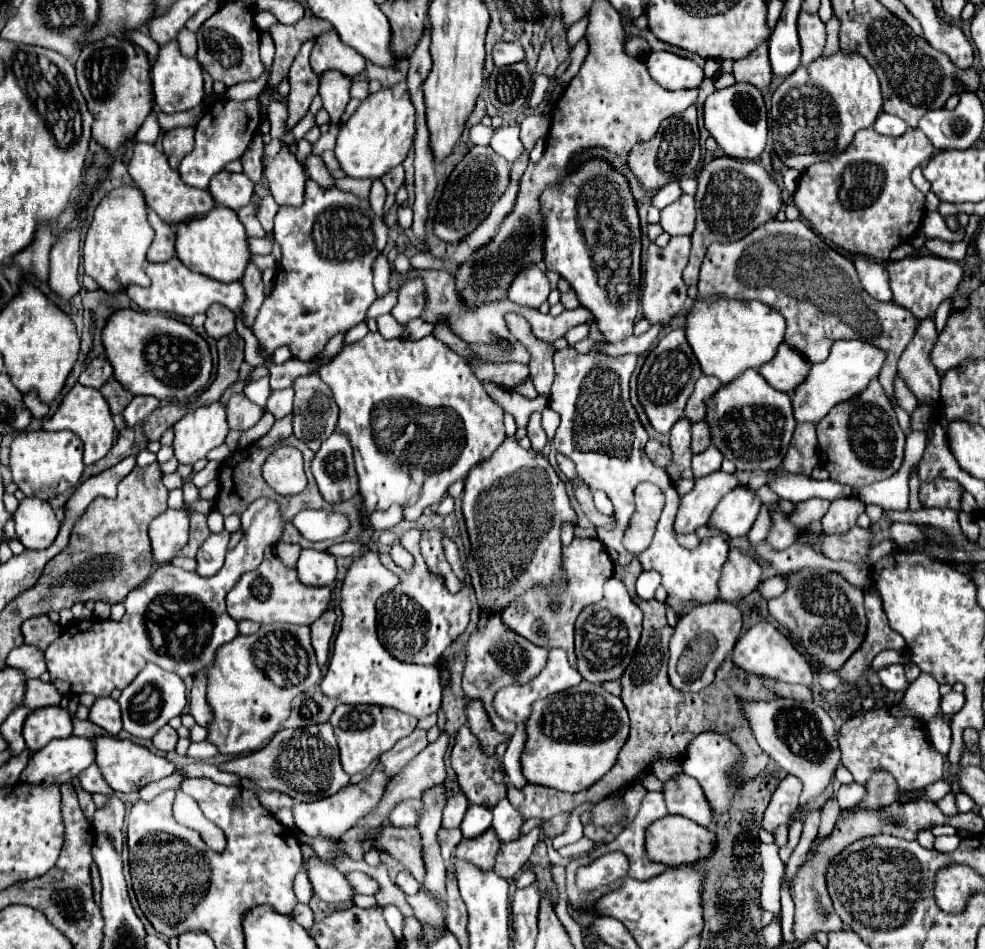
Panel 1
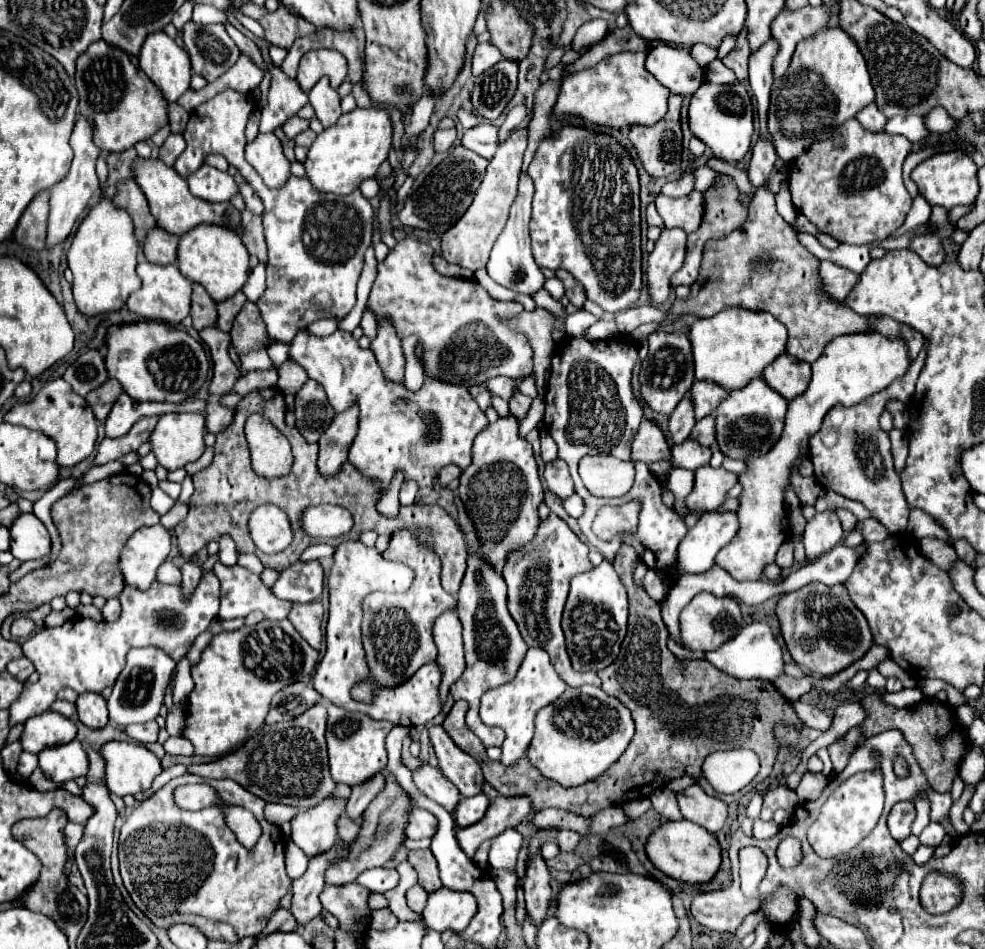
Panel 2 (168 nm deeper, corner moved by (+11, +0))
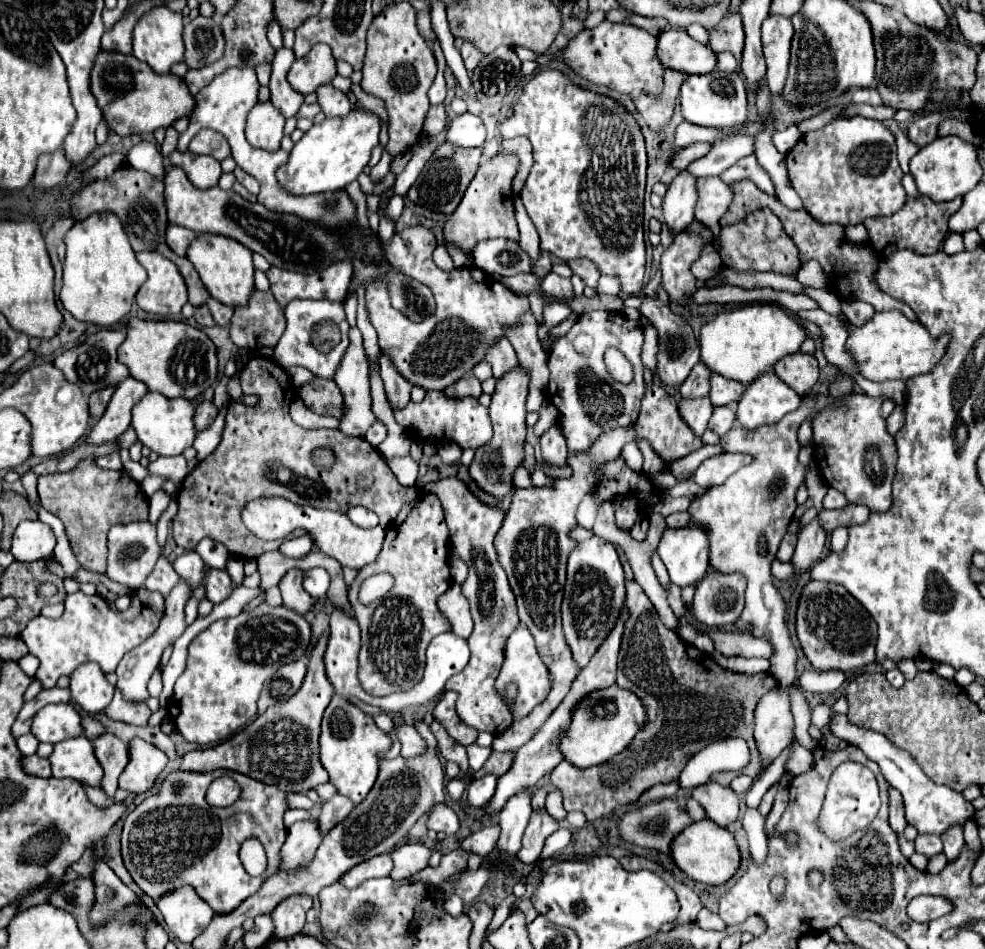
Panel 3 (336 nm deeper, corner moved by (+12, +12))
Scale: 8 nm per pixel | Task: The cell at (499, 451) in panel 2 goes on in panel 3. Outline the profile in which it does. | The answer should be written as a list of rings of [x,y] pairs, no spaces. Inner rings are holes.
[[[521,366],[497,382],[497,388],[493,392],[493,400],[489,406],[489,416],[491,416],[491,424],[493,424],[493,438],[475,452],[475,458],[469,464],[469,476],[473,478],[473,482],[483,492],[497,498],[499,502],[505,496],[513,494],[513,490],[515,490],[513,474],[519,466],[523,466],[523,460],[525,460],[523,446],[525,446],[525,432],[527,432],[527,424],[525,424],[527,382],[529,382],[529,378]]]

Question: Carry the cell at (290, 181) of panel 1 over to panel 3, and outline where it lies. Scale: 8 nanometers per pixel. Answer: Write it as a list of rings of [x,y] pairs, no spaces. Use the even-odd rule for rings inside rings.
[[[271,102],[255,104],[247,118],[245,136],[253,148],[263,148],[267,152],[277,152],[281,148],[285,118],[279,110],[271,106]]]

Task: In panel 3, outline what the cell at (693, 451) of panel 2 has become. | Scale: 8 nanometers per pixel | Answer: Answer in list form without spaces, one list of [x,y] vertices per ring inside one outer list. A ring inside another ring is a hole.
[[[709,398],[679,402],[679,414],[683,422],[695,432],[695,436],[703,436],[707,428],[707,420],[711,418],[711,412],[713,412],[713,404],[709,402]]]

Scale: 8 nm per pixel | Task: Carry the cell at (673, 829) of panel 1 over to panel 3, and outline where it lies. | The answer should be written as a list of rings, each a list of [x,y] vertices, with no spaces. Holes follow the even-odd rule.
[[[709,818],[691,822],[689,828],[683,828],[683,832],[675,836],[675,844],[671,844],[669,856],[689,878],[703,884],[715,884],[715,886],[723,884],[739,868],[739,850],[733,836],[725,828],[711,822]]]

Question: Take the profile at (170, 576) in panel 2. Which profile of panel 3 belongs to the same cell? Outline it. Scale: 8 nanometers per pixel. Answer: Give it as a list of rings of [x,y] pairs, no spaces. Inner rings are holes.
[[[161,556],[161,558],[157,560],[153,572],[147,576],[145,586],[147,586],[149,590],[157,590],[157,592],[161,592],[163,596],[167,596],[169,590],[177,584],[177,580],[179,580],[179,576],[177,576],[177,572],[171,568],[171,562],[167,560],[167,556]]]

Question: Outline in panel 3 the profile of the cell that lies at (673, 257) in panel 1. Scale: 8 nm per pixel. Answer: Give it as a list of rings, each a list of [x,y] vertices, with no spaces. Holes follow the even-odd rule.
[[[679,172],[663,200],[663,224],[667,226],[671,236],[677,236],[693,222],[695,200],[697,200],[695,178],[689,176],[687,172]]]

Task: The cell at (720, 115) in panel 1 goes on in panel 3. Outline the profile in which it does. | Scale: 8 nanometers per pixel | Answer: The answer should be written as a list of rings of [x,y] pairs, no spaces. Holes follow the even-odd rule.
[[[713,70],[701,76],[687,76],[681,86],[681,114],[687,122],[705,128],[731,128],[747,122],[747,92],[745,82],[737,72],[725,74]]]

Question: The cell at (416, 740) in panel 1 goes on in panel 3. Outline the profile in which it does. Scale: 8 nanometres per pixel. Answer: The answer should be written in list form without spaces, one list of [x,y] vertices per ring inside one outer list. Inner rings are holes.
[[[333,796],[321,810],[319,814],[319,828],[321,832],[329,832],[337,822],[341,822],[351,810],[355,808],[355,804],[351,804],[351,800],[347,800],[345,796]]]

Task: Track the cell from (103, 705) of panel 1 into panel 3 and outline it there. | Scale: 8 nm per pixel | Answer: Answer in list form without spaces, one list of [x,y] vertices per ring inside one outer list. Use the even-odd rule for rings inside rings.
[[[85,662],[71,674],[69,690],[73,702],[77,702],[87,714],[103,712],[115,692],[115,688],[105,680],[105,674],[95,662]]]

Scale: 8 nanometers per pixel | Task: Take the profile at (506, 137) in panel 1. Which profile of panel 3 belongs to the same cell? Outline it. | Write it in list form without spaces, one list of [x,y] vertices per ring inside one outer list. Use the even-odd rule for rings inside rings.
[[[461,114],[455,116],[447,128],[447,142],[455,144],[455,146],[463,146],[463,148],[479,148],[483,146],[487,138],[487,130],[485,124],[479,116],[473,114]]]

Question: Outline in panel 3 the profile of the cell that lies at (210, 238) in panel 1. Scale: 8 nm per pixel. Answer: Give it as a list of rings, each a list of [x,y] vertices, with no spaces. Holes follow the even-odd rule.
[[[199,234],[191,248],[187,248],[187,258],[199,272],[205,288],[209,294],[229,306],[243,306],[253,290],[253,262],[251,262],[251,250],[243,244],[237,244],[237,240],[229,240],[229,236],[207,236]]]

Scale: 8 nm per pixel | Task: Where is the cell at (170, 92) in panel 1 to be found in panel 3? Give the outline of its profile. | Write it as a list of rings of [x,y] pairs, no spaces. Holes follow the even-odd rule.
[[[167,6],[153,8],[151,12],[141,16],[139,24],[133,30],[133,56],[147,62],[153,72],[169,74],[171,66],[183,62],[185,56],[185,44],[181,32],[183,32],[183,18],[179,12],[171,12]]]

